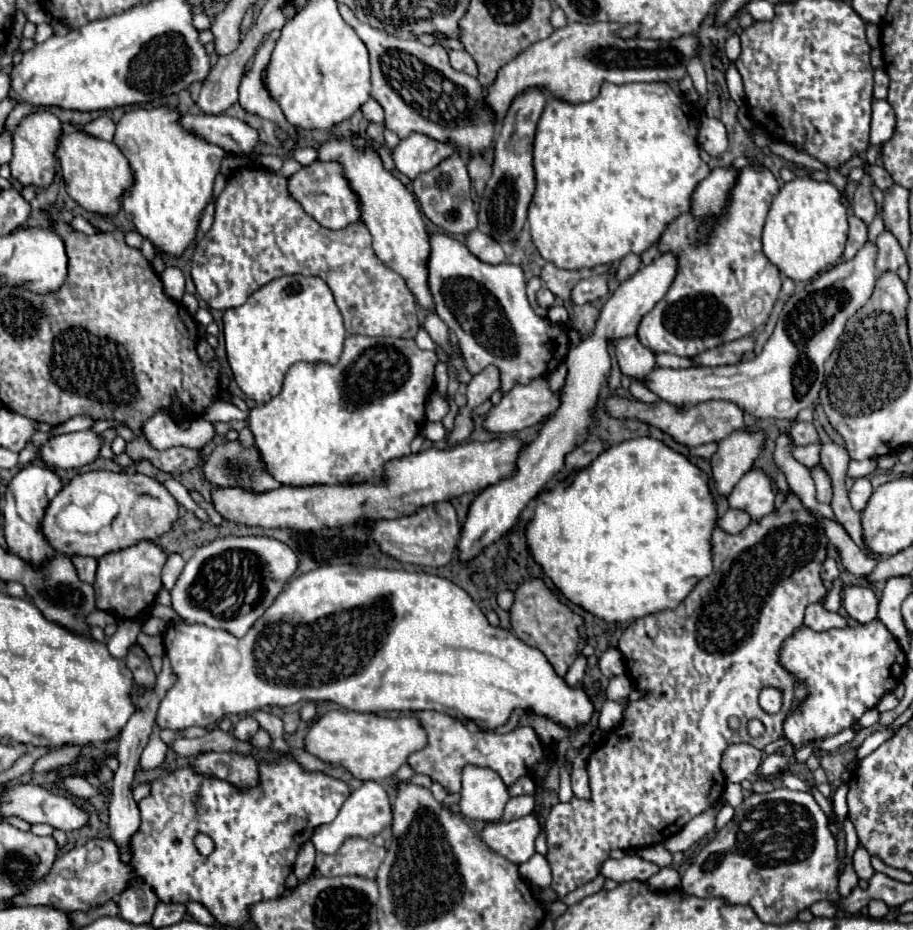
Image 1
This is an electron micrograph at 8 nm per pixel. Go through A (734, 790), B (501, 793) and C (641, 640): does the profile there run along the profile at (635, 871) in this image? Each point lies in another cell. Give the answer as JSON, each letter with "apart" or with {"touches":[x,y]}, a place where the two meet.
{"A":"apart","B":"apart","C":{"touches":[600,865]}}

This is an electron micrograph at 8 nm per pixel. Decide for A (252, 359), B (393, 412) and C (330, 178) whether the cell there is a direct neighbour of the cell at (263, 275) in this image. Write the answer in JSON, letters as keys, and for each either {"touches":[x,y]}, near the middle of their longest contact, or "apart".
{"A":{"touches":[303,275]},"B":{"touches":[380,335]},"C":{"touches":[311,216]}}

